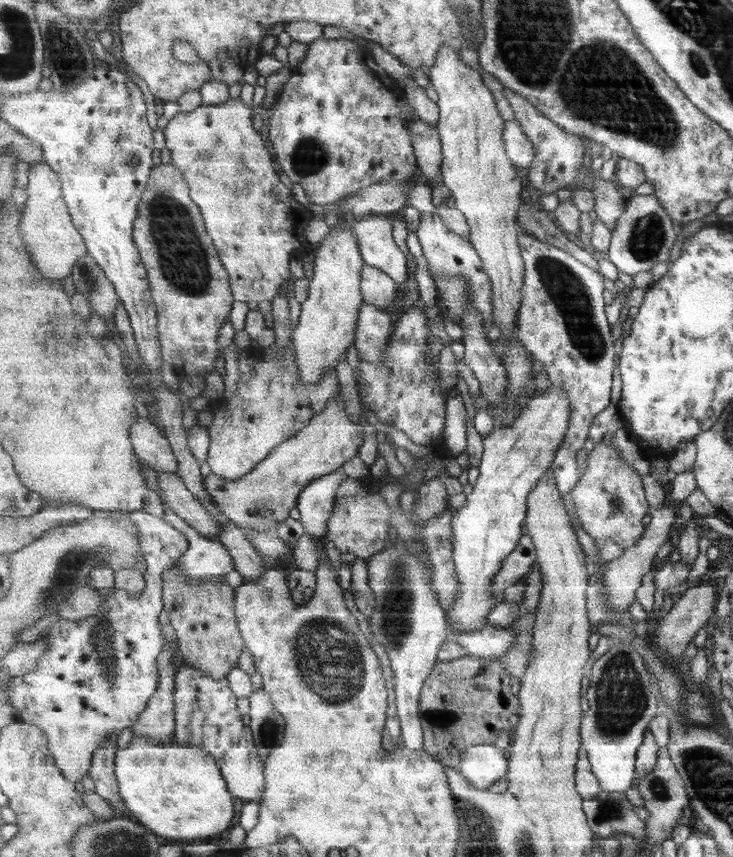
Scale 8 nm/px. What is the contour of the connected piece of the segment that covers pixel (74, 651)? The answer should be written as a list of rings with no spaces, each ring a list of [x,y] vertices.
[[[135,510],[130,513],[132,521],[136,524],[138,531],[140,532],[140,541],[142,544],[142,550],[144,553],[144,559],[146,565],[148,566],[145,577],[147,577],[147,583],[145,590],[141,596],[132,596],[126,590],[121,588],[113,587],[111,590],[103,590],[101,596],[104,598],[104,611],[102,614],[94,614],[85,620],[80,620],[79,623],[75,623],[73,620],[67,620],[61,618],[55,622],[52,627],[49,629],[49,632],[44,636],[46,643],[48,644],[48,650],[41,657],[41,660],[38,662],[36,669],[33,672],[27,673],[21,678],[13,678],[10,686],[10,701],[15,706],[15,709],[18,711],[19,720],[29,723],[39,725],[39,728],[43,729],[43,732],[46,732],[48,744],[50,745],[51,752],[54,753],[55,762],[58,767],[61,769],[61,772],[69,779],[74,780],[75,782],[81,782],[87,774],[90,774],[92,767],[92,756],[94,751],[96,751],[102,744],[103,741],[107,739],[115,739],[121,730],[124,728],[129,728],[135,726],[135,723],[138,722],[139,717],[142,716],[142,713],[146,711],[147,706],[151,699],[154,698],[154,694],[158,691],[159,688],[159,669],[158,669],[158,658],[165,650],[165,642],[167,638],[164,636],[162,631],[162,626],[159,625],[159,616],[164,610],[164,580],[163,573],[169,571],[173,565],[177,564],[180,559],[185,554],[185,551],[189,548],[190,542],[186,534],[182,534],[173,528],[169,522],[165,522],[163,518],[155,516],[154,514],[149,514],[143,510]]]

